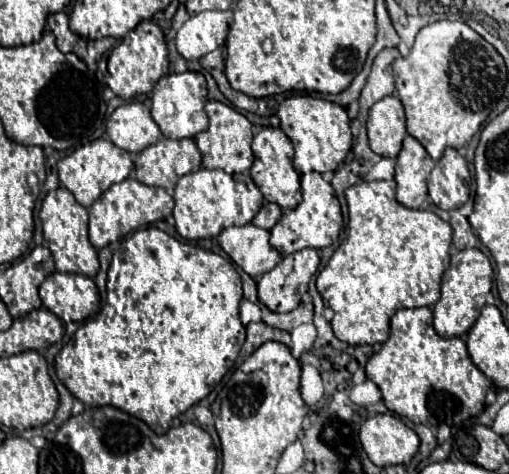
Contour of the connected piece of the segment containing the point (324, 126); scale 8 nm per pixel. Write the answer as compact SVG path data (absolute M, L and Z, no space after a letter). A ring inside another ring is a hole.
M291 96L279 106L277 116L281 120L281 130L293 142L293 148L295 148L293 164L299 174L305 174L311 170L321 174L327 170L337 170L337 166L351 150L351 144L353 144L351 120L345 108L339 104L327 102L323 98L313 98L313 96Z

